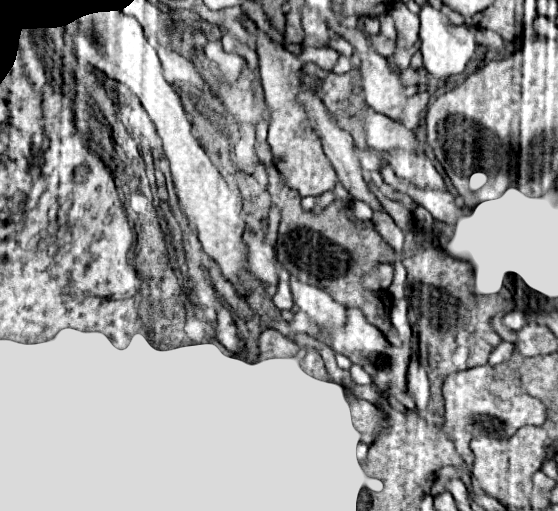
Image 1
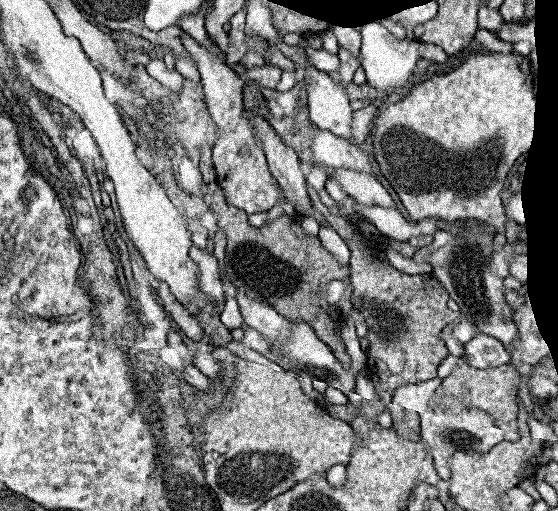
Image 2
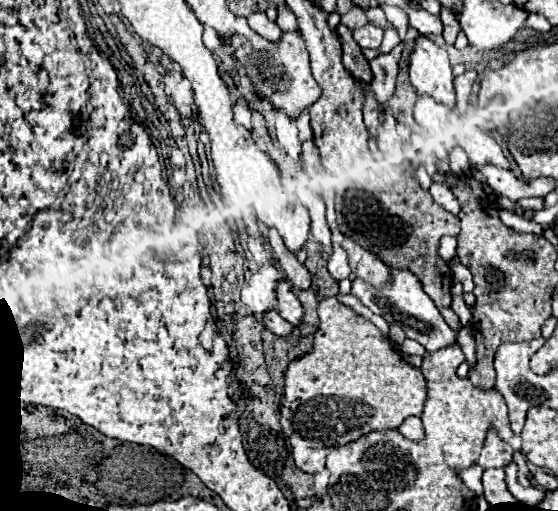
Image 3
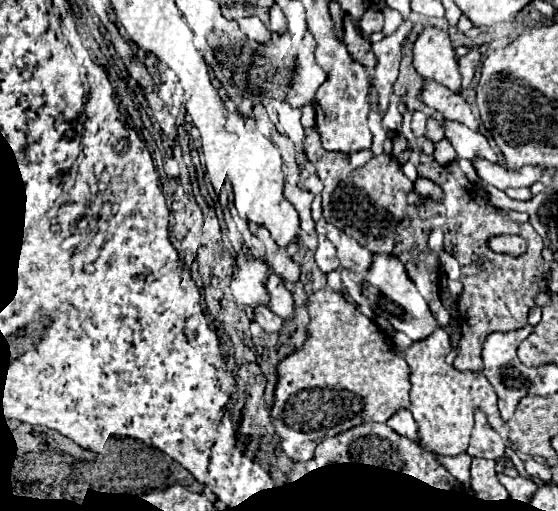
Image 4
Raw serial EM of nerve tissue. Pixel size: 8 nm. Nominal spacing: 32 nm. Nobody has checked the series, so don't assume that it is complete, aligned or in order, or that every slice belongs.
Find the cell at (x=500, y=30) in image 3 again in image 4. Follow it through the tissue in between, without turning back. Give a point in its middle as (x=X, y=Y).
(x=487, y=5)

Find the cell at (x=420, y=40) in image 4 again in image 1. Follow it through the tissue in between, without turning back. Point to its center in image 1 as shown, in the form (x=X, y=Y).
(x=385, y=92)

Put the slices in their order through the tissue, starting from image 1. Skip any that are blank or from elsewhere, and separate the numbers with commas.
1, 2, 3, 4

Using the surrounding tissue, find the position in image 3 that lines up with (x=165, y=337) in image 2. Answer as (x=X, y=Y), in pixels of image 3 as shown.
(x=271, y=283)

